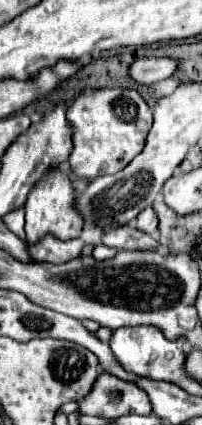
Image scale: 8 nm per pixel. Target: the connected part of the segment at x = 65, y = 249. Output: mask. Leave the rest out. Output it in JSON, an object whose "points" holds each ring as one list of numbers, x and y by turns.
{"points":[[46,234,36,244,28,244,28,254,36,262,54,262,62,264,76,258,82,250,84,242,80,238,74,240,58,240,52,234]]}

